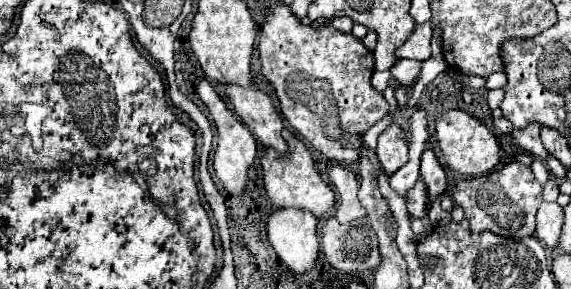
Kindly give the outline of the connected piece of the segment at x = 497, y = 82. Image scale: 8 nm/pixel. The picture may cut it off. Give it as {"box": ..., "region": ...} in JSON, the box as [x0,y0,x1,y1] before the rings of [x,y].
{"box":[484,72,507,90],"region":[[[504,72],[493,73],[486,80],[487,82],[484,88],[486,88],[487,90],[503,88],[504,85],[507,83],[506,74]]]}

